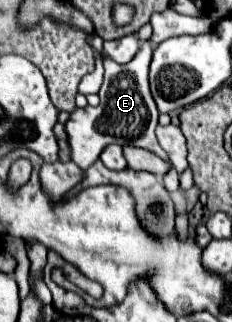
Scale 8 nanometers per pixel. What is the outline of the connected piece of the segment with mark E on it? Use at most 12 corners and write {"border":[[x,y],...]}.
{"border":[[150,39],[130,63],[104,57],[100,105],[66,123],[72,161],[136,145],[164,159],[150,95]]}

